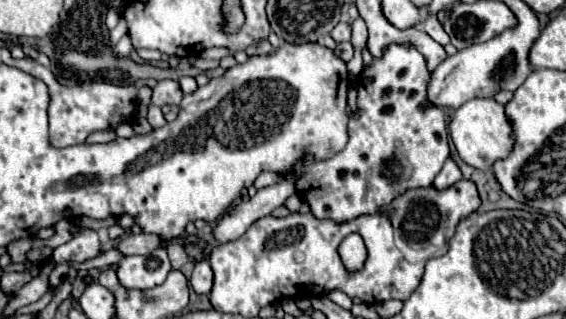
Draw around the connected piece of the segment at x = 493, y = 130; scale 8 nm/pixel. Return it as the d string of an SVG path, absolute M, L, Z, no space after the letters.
M471 99L461 107L453 109L449 113L449 119L451 139L457 147L459 157L475 169L491 169L493 161L505 157L513 147L511 123L505 117L503 105L495 103L495 99Z

